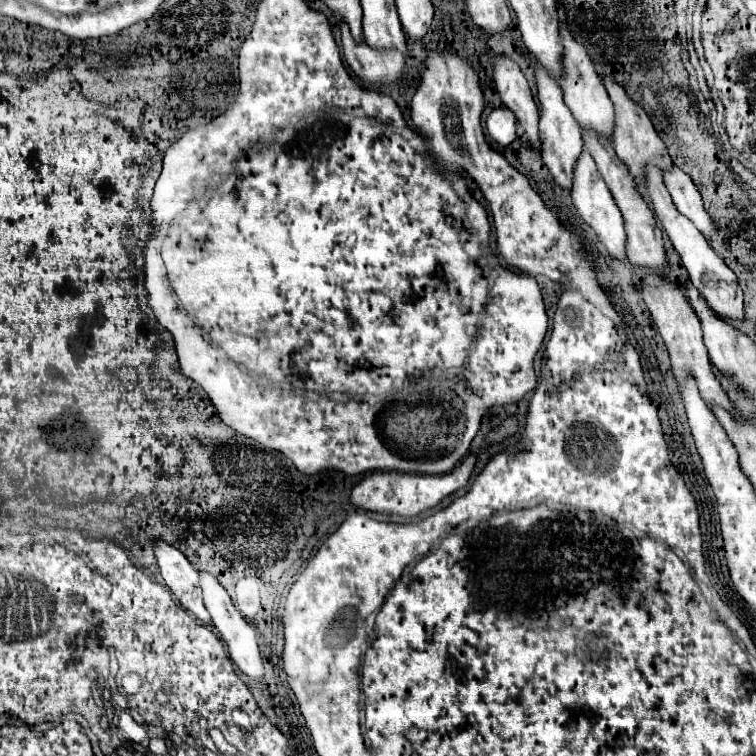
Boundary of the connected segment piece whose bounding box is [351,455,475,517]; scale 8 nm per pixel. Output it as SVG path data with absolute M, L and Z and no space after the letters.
M469 455L459 467L445 475L407 475L407 473L375 473L365 477L359 485L357 491L351 493L351 501L357 507L369 509L369 511L379 511L379 513L395 513L401 517L413 517L419 515L431 507L435 507L443 497L451 495L453 491L461 489L467 485L469 475L475 465L475 455Z

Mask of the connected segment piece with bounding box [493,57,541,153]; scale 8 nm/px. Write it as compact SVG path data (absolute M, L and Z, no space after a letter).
M495 57L493 79L501 95L501 101L505 103L509 111L513 111L513 115L517 117L517 123L523 127L525 137L529 141L529 149L533 149L535 153L541 153L541 139L539 139L539 129L537 129L539 111L519 65L511 59Z

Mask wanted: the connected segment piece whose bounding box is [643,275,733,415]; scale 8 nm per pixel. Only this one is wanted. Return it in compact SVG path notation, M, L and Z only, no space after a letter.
M645 275L643 277L643 299L645 299L645 303L653 315L653 321L655 321L655 325L665 341L665 347L667 347L669 357L671 357L671 369L673 369L677 383L683 385L687 381L687 377L693 377L697 387L699 387L699 393L709 409L719 405L733 415L733 405L713 373L713 365L711 365L707 347L703 343L701 321L697 319L693 307L687 303L687 299L681 295L679 287L671 285L667 279L663 279L659 275Z

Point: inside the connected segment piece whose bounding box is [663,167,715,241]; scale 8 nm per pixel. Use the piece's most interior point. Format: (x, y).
(685, 196)

